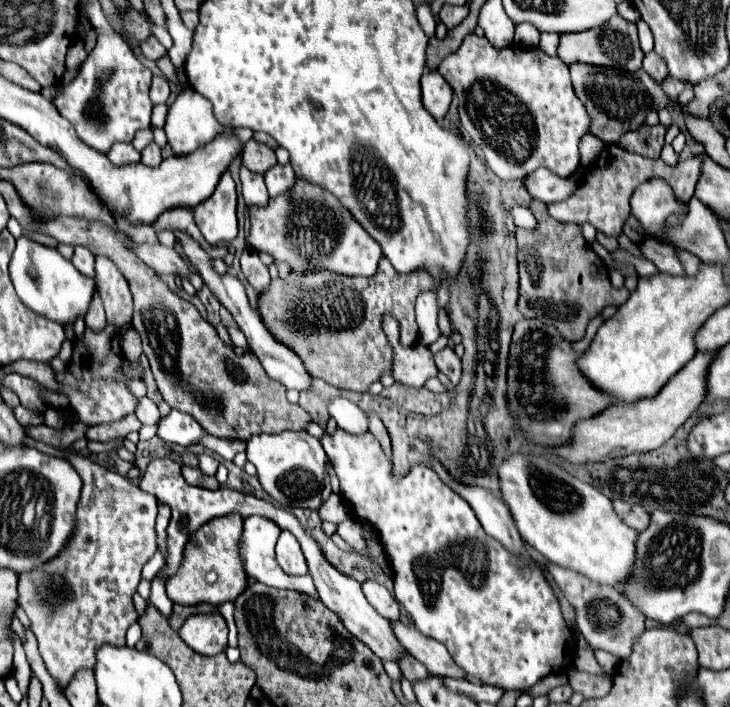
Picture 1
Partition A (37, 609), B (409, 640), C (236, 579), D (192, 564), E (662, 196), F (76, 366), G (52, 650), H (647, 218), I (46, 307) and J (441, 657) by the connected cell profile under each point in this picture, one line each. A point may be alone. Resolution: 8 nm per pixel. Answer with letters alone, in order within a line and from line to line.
A G
B J
C D
E H
F
I

